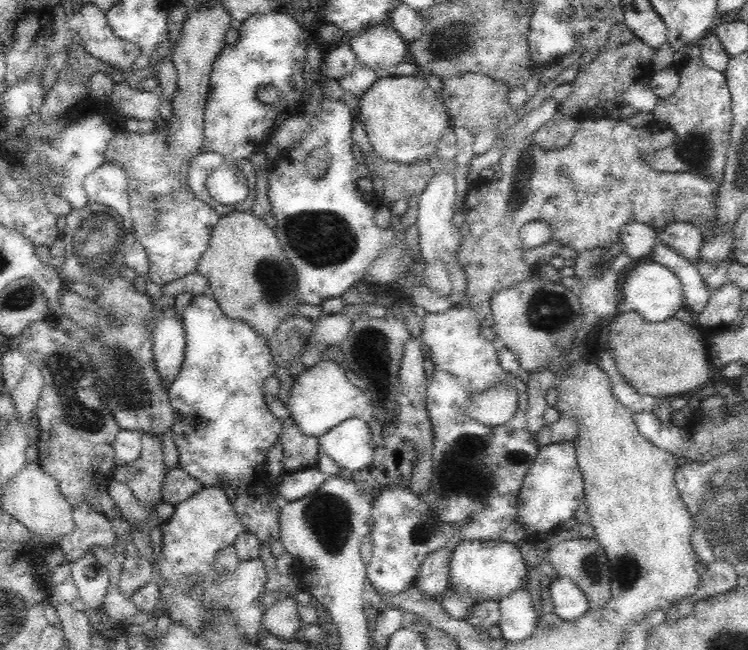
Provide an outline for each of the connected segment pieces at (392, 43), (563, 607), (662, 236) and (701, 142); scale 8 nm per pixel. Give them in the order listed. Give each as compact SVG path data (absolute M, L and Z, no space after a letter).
M380 22L351 34L349 45L356 53L358 62L374 70L379 78L383 78L392 66L409 59L408 42L390 24Z
M557 577L552 582L553 612L564 621L574 621L590 608L586 594L568 578Z
M672 222L664 229L657 231L657 240L672 247L680 257L692 261L698 266L700 262L700 247L702 246L704 234L691 223Z
M700 57L688 58L678 67L678 90L672 96L660 99L653 111L655 120L669 124L676 132L676 138L668 148L648 154L648 164L652 170L662 172L699 172L719 183L726 166L732 126L732 96L725 75L706 66Z

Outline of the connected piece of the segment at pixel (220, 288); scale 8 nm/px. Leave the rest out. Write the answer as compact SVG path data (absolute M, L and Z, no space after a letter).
M228 209L221 212L221 218L211 232L208 246L201 254L197 271L208 279L209 293L223 310L224 316L247 322L260 336L272 334L280 320L298 313L296 308L300 306L300 301L296 291L294 267L288 261L273 229L250 211Z

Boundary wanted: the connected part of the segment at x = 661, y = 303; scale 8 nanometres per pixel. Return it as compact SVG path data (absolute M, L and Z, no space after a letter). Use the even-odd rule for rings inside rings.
M652 260L647 263L635 263L629 268L622 279L620 292L624 308L636 311L650 322L662 322L674 316L685 304L680 279L668 267Z

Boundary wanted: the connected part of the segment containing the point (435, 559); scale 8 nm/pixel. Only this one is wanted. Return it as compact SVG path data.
M445 544L434 553L428 554L420 574L416 576L414 586L430 597L440 598L448 587L450 555L452 553L448 553Z

